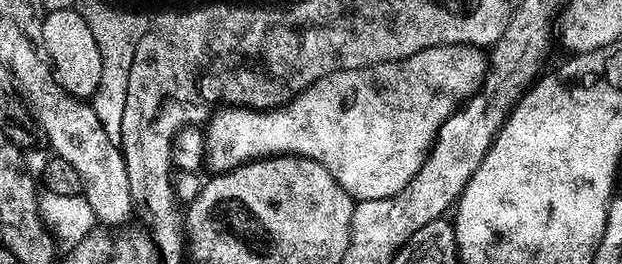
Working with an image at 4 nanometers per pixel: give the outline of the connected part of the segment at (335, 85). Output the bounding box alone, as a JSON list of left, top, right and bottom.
[207,45,486,202]

